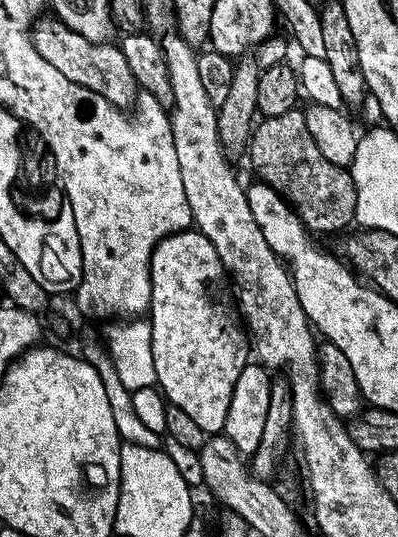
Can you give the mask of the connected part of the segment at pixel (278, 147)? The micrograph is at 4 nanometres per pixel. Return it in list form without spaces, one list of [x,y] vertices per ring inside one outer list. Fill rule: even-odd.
[[[297,109],[297,110],[291,111],[290,113],[282,113],[278,117],[270,117],[269,119],[261,118],[259,122],[257,122],[252,132],[252,142],[246,152],[246,155],[247,155],[247,158],[249,157],[252,158],[252,167],[254,170],[256,170],[255,178],[259,180],[259,182],[265,183],[266,185],[270,185],[272,188],[274,188],[274,190],[277,193],[279,193],[281,197],[283,197],[285,203],[287,203],[288,206],[291,207],[293,211],[295,211],[296,216],[298,216],[298,218],[304,222],[305,228],[307,228],[309,232],[317,233],[316,231],[340,231],[340,230],[341,230],[340,232],[343,232],[345,229],[348,229],[348,228],[343,229],[343,227],[348,227],[350,225],[353,226],[353,223],[356,217],[356,190],[354,189],[354,181],[352,180],[351,170],[345,169],[343,167],[339,167],[338,165],[334,165],[334,161],[326,161],[326,157],[322,157],[322,149],[318,149],[318,145],[314,141],[314,137],[310,137],[310,129],[308,128],[308,125],[306,123],[306,117],[304,116],[303,110]]]

